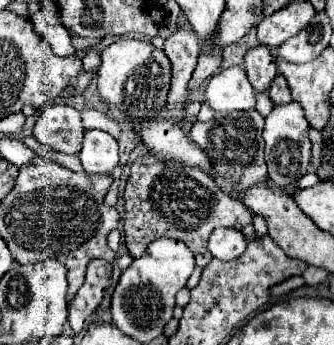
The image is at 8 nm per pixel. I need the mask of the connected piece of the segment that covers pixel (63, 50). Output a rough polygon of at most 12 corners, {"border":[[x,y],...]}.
{"border":[[50,24],[46,40],[58,56],[74,54],[72,38],[62,24]]}

